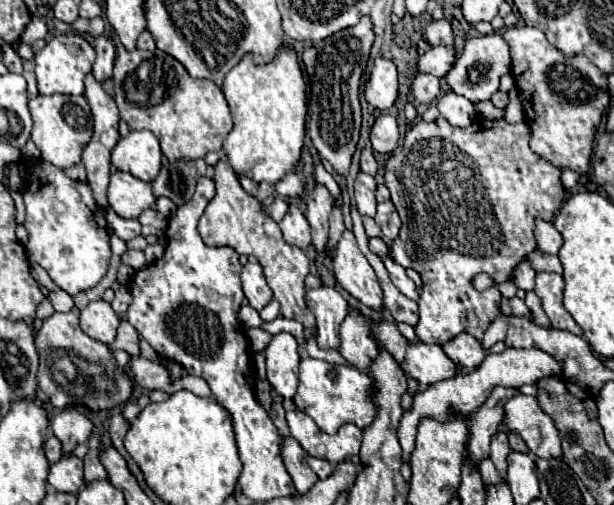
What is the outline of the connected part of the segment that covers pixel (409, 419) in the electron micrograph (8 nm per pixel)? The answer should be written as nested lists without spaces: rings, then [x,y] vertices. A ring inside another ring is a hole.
[[[505,348],[501,354],[489,354],[481,366],[475,368],[475,372],[461,374],[461,378],[451,378],[449,382],[437,382],[437,386],[429,386],[421,394],[413,398],[413,408],[403,414],[401,420],[401,430],[397,430],[401,438],[401,448],[403,448],[403,460],[407,462],[413,446],[415,446],[415,434],[417,434],[417,424],[421,418],[431,416],[431,418],[445,418],[449,410],[457,410],[461,414],[469,414],[471,410],[479,408],[481,402],[491,394],[495,386],[509,386],[509,388],[519,388],[523,384],[531,384],[539,378],[545,376],[563,376],[563,362],[557,360],[555,356],[539,350],[539,348]]]

